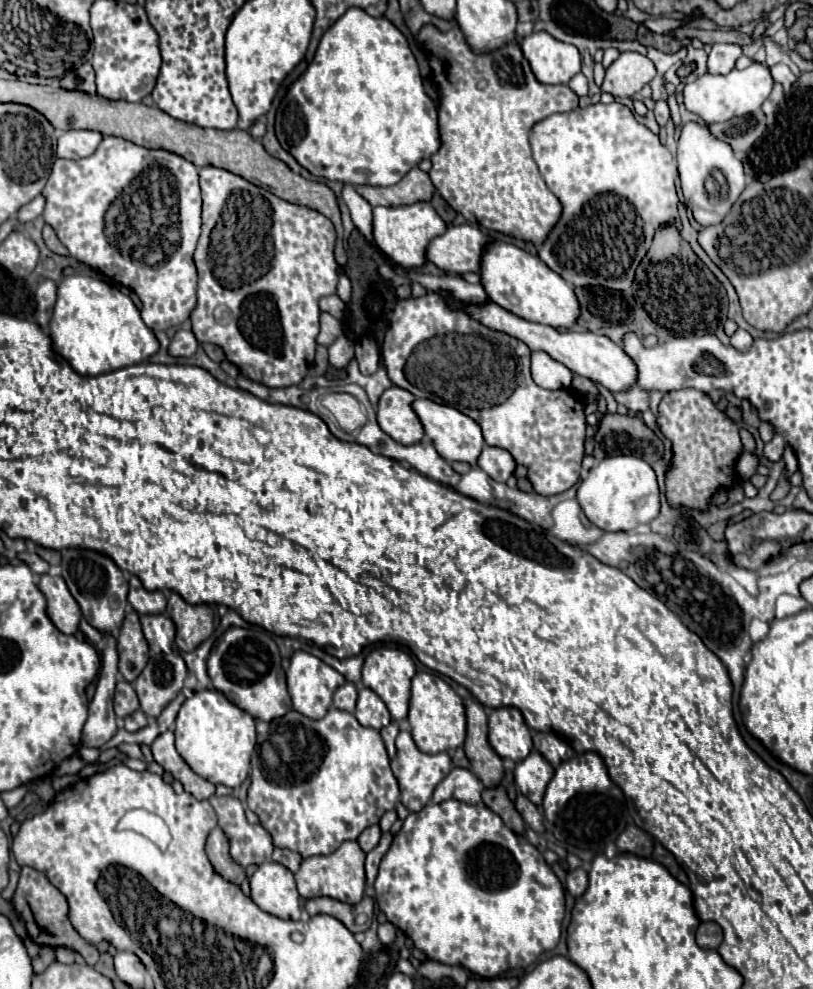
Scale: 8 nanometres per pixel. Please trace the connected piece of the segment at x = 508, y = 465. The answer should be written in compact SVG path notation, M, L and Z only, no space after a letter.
M485 447L479 457L479 467L495 481L507 481L515 473L515 459L511 459L511 453L499 447Z

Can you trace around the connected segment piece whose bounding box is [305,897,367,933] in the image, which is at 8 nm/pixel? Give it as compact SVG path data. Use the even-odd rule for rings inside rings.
M315 897L315 899L305 899L305 911L309 915L317 915L317 913L325 913L331 915L335 919L339 919L351 933L359 933L365 931L367 925L357 925L355 923L355 913L353 913L353 905L341 903L337 899L331 897Z

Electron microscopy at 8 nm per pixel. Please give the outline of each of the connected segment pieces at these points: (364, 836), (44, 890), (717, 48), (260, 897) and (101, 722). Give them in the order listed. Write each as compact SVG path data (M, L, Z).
M375 825L375 827L367 827L367 831L363 831L357 841L359 841L361 849L365 853L369 853L379 843L379 839L381 839L381 829L379 829L379 825Z
M21 867L21 877L17 883L17 889L13 893L13 907L19 915L19 919L23 921L29 937L37 943L37 945L47 945L47 947L67 947L71 951L77 951L83 955L85 963L89 967L93 967L99 959L99 951L97 947L89 945L85 939L81 939L77 935L77 931L71 927L69 919L67 919L67 901L65 897L59 893L59 889L55 885L51 885L51 881L37 869L33 867Z
M713 45L707 59L707 71L713 75L727 75L727 71L735 69L735 61L737 61L727 57L739 57L739 55L741 55L739 45Z
M273 861L261 863L249 881L251 899L263 911L279 919L301 919L301 897L287 867Z
M109 637L109 645L103 653L103 667L93 701L89 703L89 717L83 727L83 747L103 747L117 731L117 715L113 711L113 693L117 683L117 649L115 639Z

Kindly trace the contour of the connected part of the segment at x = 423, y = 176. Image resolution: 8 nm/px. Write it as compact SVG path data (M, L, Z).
M413 167L399 183L391 187L371 187L371 185L359 185L355 187L357 193L371 205L411 205L417 201L429 201L435 187L425 171L419 167Z

